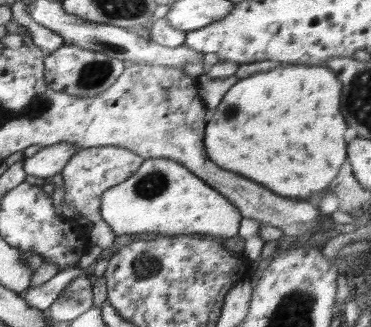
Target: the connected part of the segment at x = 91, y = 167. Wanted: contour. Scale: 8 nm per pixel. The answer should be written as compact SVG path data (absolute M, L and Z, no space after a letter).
M93 146L77 151L63 167L65 197L63 206L73 208L81 217L87 218L94 225L91 234L92 246L110 248L116 237L109 225L101 218L100 202L108 188L127 180L144 161L142 156L122 146Z

